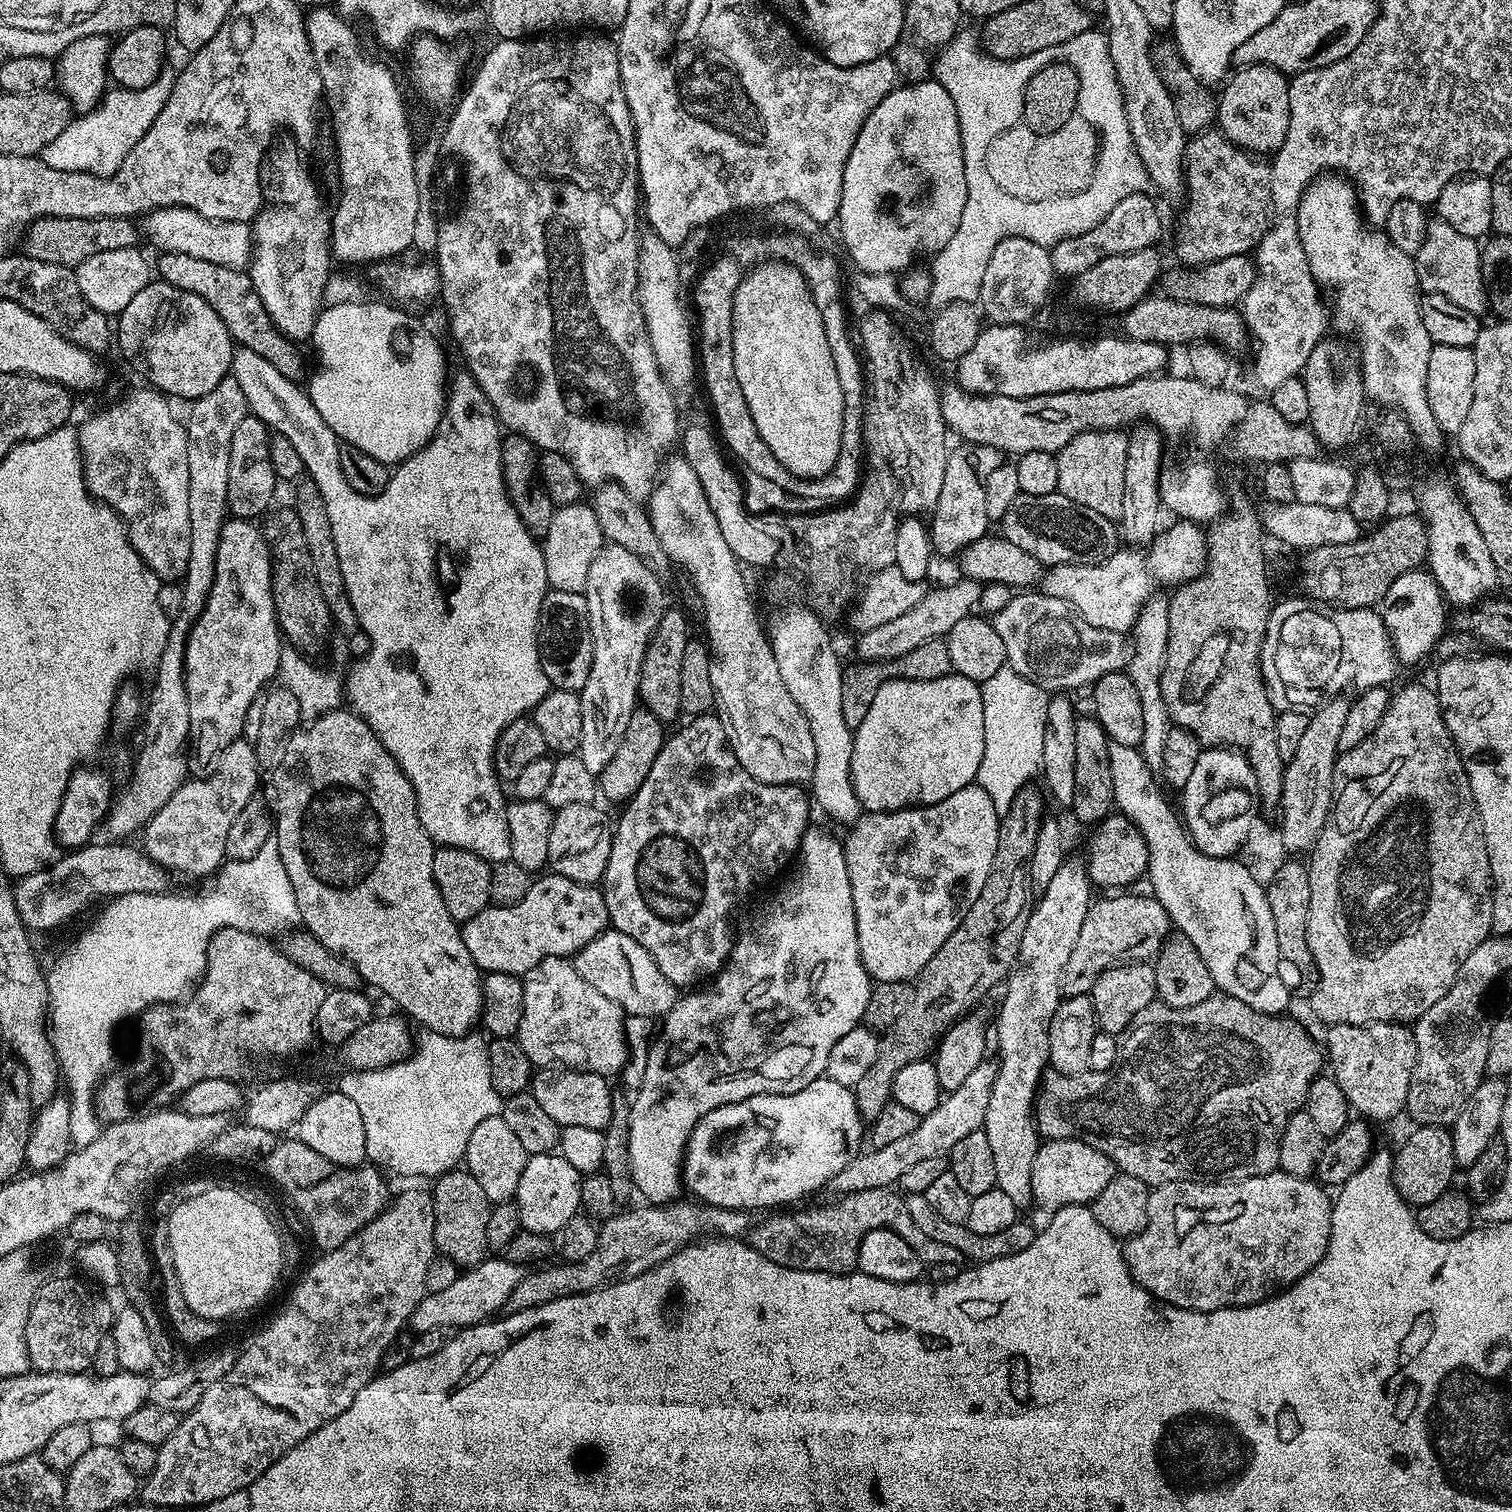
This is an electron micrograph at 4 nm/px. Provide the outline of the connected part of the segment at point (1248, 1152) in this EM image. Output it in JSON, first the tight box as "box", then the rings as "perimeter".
{"box":[1069,994,1326,1186],"perimeter":[[[1213,994],[1210,998],[1206,998],[1206,1002],[1200,1002],[1198,1006],[1189,1008],[1163,1006],[1144,1008],[1136,1015],[1135,1027],[1123,1037],[1125,1040],[1122,1040],[1115,1068],[1111,1072],[1088,1071],[1088,1080],[1097,1082],[1100,1108],[1096,1108],[1096,1120],[1092,1120],[1088,1128],[1080,1128],[1080,1132],[1072,1132],[1069,1139],[1081,1140],[1094,1146],[1102,1154],[1111,1158],[1113,1165],[1123,1175],[1138,1178],[1149,1186],[1169,1184],[1175,1180],[1235,1182],[1277,1171],[1280,1166],[1280,1139],[1284,1134],[1284,1127],[1288,1125],[1290,1117],[1305,1107],[1310,1086],[1316,1081],[1317,1076],[1321,1075],[1323,1068],[1320,1067],[1323,1064],[1325,1067],[1326,1064],[1326,1056],[1321,1045],[1319,1048],[1312,1041],[1311,1034],[1302,1025],[1295,1024],[1286,1017],[1287,1015],[1284,1014],[1259,1012],[1246,1006],[1246,1002],[1238,1002],[1238,998],[1223,994]]]}

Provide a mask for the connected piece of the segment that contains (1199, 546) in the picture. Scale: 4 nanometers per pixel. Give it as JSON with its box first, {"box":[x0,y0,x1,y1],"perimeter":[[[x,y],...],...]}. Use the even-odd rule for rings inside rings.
{"box":[1042,522,1208,634],"perimeter":[[[1172,522],[1157,535],[1146,551],[1136,546],[1124,546],[1117,550],[1108,560],[1101,564],[1054,564],[1042,576],[1042,591],[1047,596],[1062,598],[1075,612],[1080,613],[1090,622],[1090,626],[1126,634],[1136,625],[1140,613],[1144,611],[1149,600],[1153,599],[1155,588],[1175,589],[1177,586],[1196,579],[1208,559],[1208,542],[1206,532],[1196,522]]]}

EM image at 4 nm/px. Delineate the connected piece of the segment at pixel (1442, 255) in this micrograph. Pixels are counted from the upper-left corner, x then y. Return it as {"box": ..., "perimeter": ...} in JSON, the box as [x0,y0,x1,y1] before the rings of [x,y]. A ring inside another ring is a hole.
{"box":[1415,218,1490,317],"perimeter":[[[1439,218],[1429,219],[1426,230],[1426,242],[1422,244],[1422,250],[1415,254],[1416,277],[1420,283],[1421,293],[1442,294],[1450,298],[1450,302],[1457,303],[1470,314],[1478,317],[1485,315],[1490,308],[1490,292],[1486,287],[1484,267],[1480,261],[1481,245],[1477,237],[1458,234],[1450,222]]]}

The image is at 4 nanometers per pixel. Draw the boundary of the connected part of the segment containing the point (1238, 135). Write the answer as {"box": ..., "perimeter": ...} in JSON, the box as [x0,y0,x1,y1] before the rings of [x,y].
{"box":[1216,64,1290,153],"perimeter":[[[1245,64],[1237,67],[1227,80],[1224,93],[1218,96],[1216,118],[1219,131],[1231,144],[1237,144],[1245,152],[1275,153],[1282,146],[1290,126],[1289,77],[1265,64]]]}

